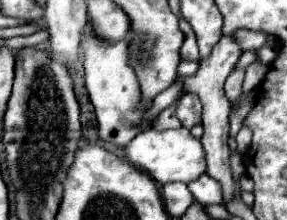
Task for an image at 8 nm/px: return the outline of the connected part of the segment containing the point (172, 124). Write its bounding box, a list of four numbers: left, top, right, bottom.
[152,102,182,130]

